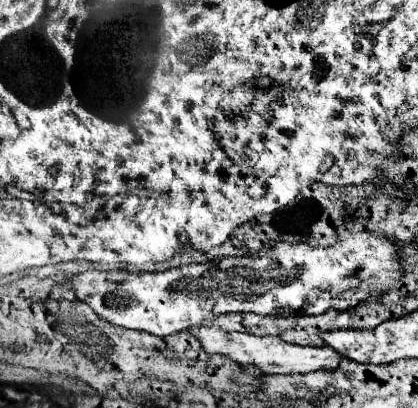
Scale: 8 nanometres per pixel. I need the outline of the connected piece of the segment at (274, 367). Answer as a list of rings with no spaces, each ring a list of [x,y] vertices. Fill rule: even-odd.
[[[204,326],[190,328],[190,332],[202,342],[202,348],[208,354],[222,354],[222,356],[232,358],[238,364],[256,364],[264,374],[306,374],[306,372],[318,372],[318,370],[332,372],[344,360],[344,356],[336,354],[336,350],[332,350],[330,346],[322,346],[322,348],[298,346],[298,344],[288,344],[276,336],[224,332],[224,330],[216,330],[216,328],[204,328]]]

